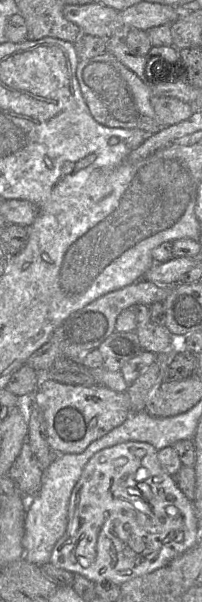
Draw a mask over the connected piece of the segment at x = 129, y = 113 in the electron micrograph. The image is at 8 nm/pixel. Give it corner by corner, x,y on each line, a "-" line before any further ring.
110,52
80,59
76,77
92,117
101,125
140,129
149,134
156,133
162,128
152,106
151,88

